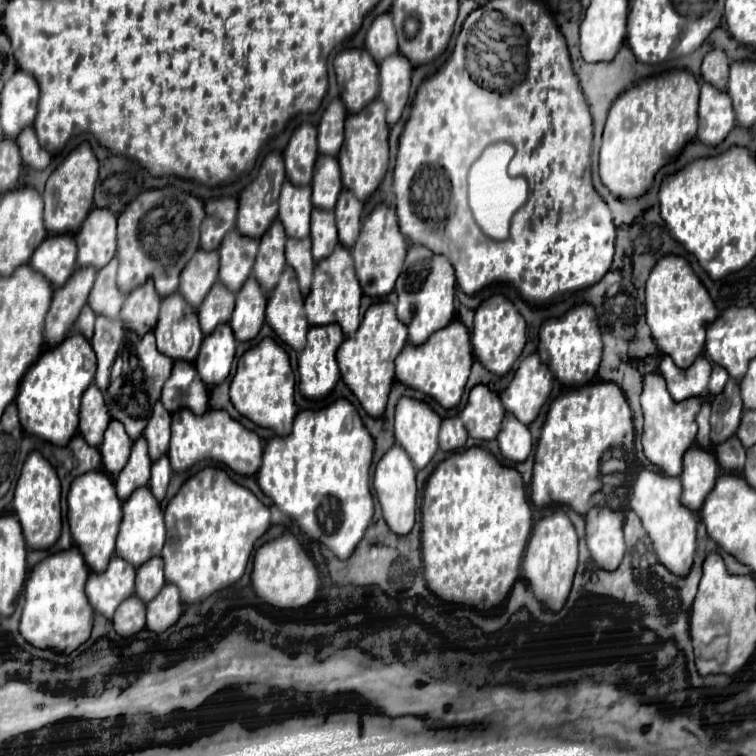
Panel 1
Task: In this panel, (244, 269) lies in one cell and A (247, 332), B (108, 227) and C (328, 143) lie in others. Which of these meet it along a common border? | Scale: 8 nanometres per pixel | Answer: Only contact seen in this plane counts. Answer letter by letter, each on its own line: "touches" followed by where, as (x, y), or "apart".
A: touches (243, 284)
B: apart
C: apart

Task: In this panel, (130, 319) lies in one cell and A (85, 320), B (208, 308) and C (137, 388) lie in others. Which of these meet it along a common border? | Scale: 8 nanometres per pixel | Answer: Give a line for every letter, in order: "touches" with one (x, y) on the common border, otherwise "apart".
A: apart
B: apart
C: touches (131, 331)

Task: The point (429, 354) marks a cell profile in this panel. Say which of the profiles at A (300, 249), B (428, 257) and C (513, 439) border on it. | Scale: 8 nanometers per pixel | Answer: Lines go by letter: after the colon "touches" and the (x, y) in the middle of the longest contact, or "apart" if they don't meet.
A: apart
B: touches (432, 333)
C: apart

